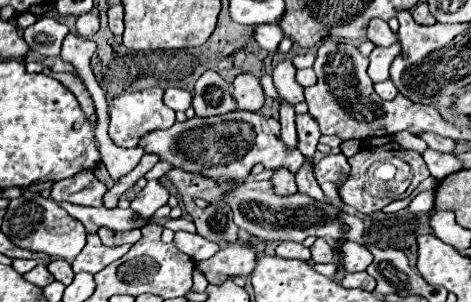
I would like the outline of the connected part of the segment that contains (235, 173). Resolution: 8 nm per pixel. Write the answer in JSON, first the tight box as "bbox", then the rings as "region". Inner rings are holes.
{"bbox":[138,111,306,187],"region":[[[230,111],[214,117],[192,117],[186,121],[176,121],[168,129],[150,131],[140,137],[138,143],[146,153],[154,153],[160,161],[170,163],[188,173],[196,173],[212,179],[220,187],[240,185],[246,181],[248,173],[254,165],[262,163],[266,169],[286,167],[292,173],[306,163],[304,155],[294,149],[288,151],[284,143],[280,143],[280,123],[272,117],[264,117],[260,111]]]}

